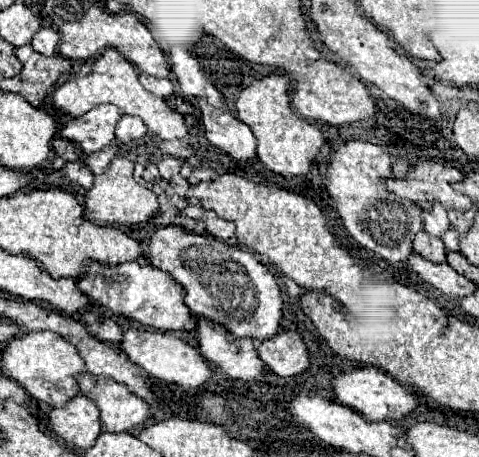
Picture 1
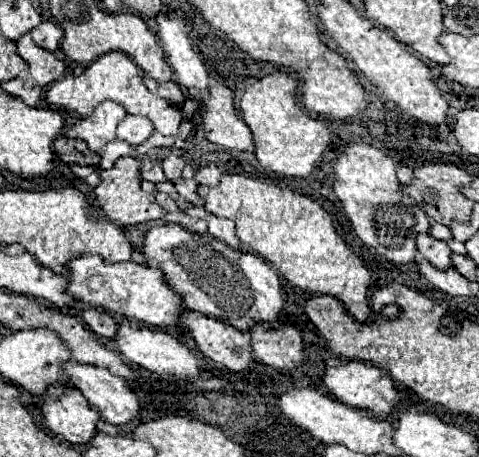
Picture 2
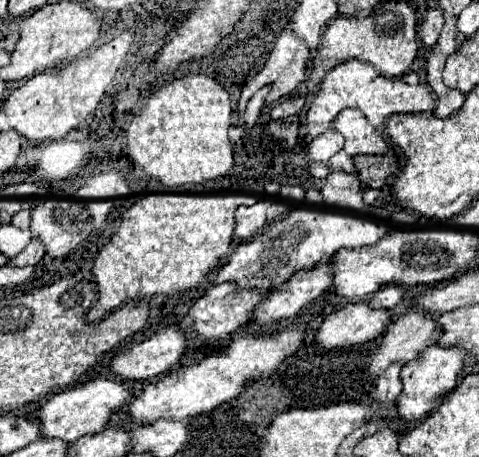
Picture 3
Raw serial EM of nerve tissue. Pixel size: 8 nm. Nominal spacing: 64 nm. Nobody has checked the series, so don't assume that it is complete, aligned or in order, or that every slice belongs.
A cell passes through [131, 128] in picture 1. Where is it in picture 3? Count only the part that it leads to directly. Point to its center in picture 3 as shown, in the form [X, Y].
[321, 149]

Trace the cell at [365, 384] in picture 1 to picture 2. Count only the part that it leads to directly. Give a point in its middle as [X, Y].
[363, 386]

